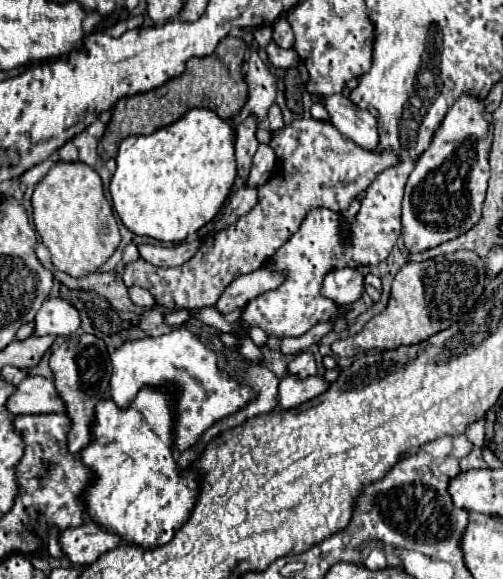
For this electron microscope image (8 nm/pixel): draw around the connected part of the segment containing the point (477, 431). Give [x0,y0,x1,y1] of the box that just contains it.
[465,419,485,445]

